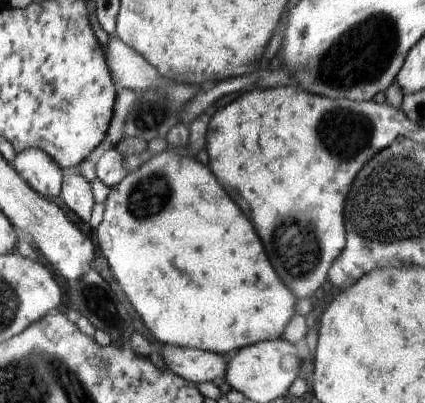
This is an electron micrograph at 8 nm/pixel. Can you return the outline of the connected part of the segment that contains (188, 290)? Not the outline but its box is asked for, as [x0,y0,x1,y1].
[97,151,295,357]

